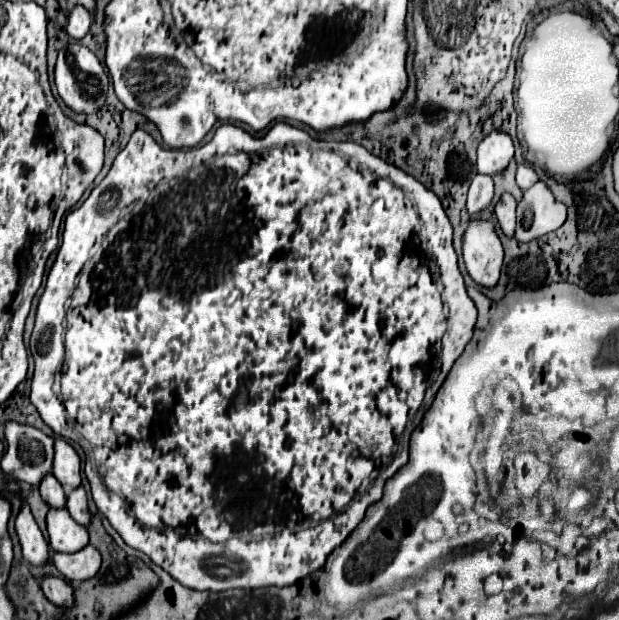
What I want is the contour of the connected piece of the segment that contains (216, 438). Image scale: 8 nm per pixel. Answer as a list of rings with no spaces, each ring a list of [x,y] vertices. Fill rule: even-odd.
[[[222,124],[208,144],[188,148],[188,150],[164,150],[162,146],[158,146],[158,142],[150,134],[146,134],[144,130],[136,130],[132,134],[130,142],[126,144],[126,148],[114,160],[108,176],[90,192],[90,196],[84,200],[84,204],[80,208],[72,210],[66,218],[62,246],[58,248],[56,262],[50,268],[44,294],[40,296],[38,310],[36,310],[36,324],[34,324],[34,332],[30,338],[30,352],[32,352],[34,364],[36,364],[34,378],[32,378],[30,402],[38,410],[44,424],[48,424],[58,436],[62,436],[66,440],[74,440],[82,446],[82,450],[86,452],[86,476],[90,480],[92,498],[94,498],[98,510],[110,520],[110,524],[116,528],[116,532],[124,538],[124,542],[128,546],[150,556],[152,562],[156,562],[172,578],[176,578],[180,584],[184,584],[186,588],[192,588],[192,590],[222,592],[222,590],[230,590],[230,588],[264,588],[264,586],[282,588],[282,586],[292,586],[298,580],[312,574],[314,570],[318,570],[326,562],[328,554],[334,548],[338,548],[348,538],[348,534],[352,534],[352,530],[362,522],[368,506],[372,506],[374,502],[378,502],[382,498],[384,480],[390,478],[390,474],[384,474],[384,470],[394,462],[394,458],[400,450],[398,448],[400,434],[404,432],[406,424],[414,418],[414,414],[422,406],[426,388],[430,388],[436,380],[438,380],[438,386],[446,380],[448,372],[452,370],[452,364],[460,358],[460,354],[466,350],[468,342],[472,340],[474,324],[476,324],[476,306],[468,298],[464,278],[458,270],[458,258],[456,258],[454,244],[452,244],[452,224],[442,208],[442,202],[428,188],[424,188],[416,178],[412,178],[406,172],[402,172],[400,168],[390,166],[388,162],[368,154],[366,148],[362,148],[354,142],[314,140],[308,132],[304,132],[302,128],[294,128],[290,124],[274,124],[268,130],[268,134],[262,138],[252,138],[246,130],[242,130],[234,124]],[[436,266],[440,270],[440,282],[444,286],[442,298],[436,288],[436,276],[434,276]],[[442,300],[448,310],[448,330],[446,330],[446,316],[444,316]]]

